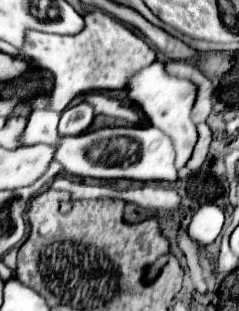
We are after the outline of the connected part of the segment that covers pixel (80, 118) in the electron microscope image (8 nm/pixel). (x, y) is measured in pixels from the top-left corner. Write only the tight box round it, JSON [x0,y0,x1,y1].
[58,102,94,136]

